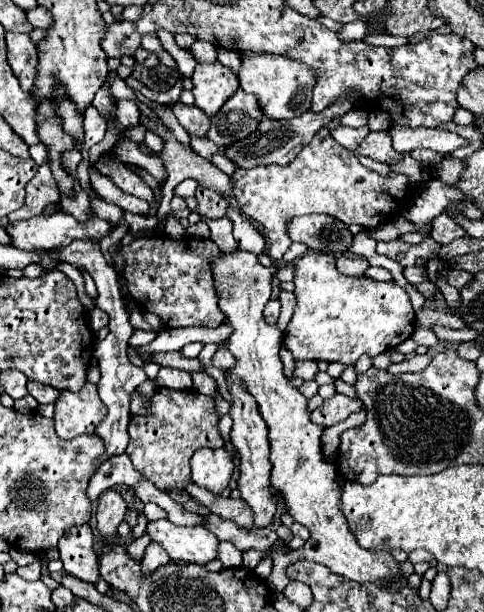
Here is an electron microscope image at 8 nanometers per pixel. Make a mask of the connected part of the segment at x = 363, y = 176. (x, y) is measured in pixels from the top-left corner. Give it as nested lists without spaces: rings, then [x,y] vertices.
[[[320,129],[292,163],[236,169],[230,179],[240,211],[264,229],[270,243],[268,253],[274,261],[282,259],[288,249],[288,237],[280,237],[280,233],[286,233],[286,225],[292,217],[324,213],[336,217],[344,225],[356,223],[364,229],[374,229],[384,223],[384,193],[398,203],[406,203],[414,195],[406,175],[390,173],[384,177],[366,169],[352,151],[330,137],[328,129]]]

